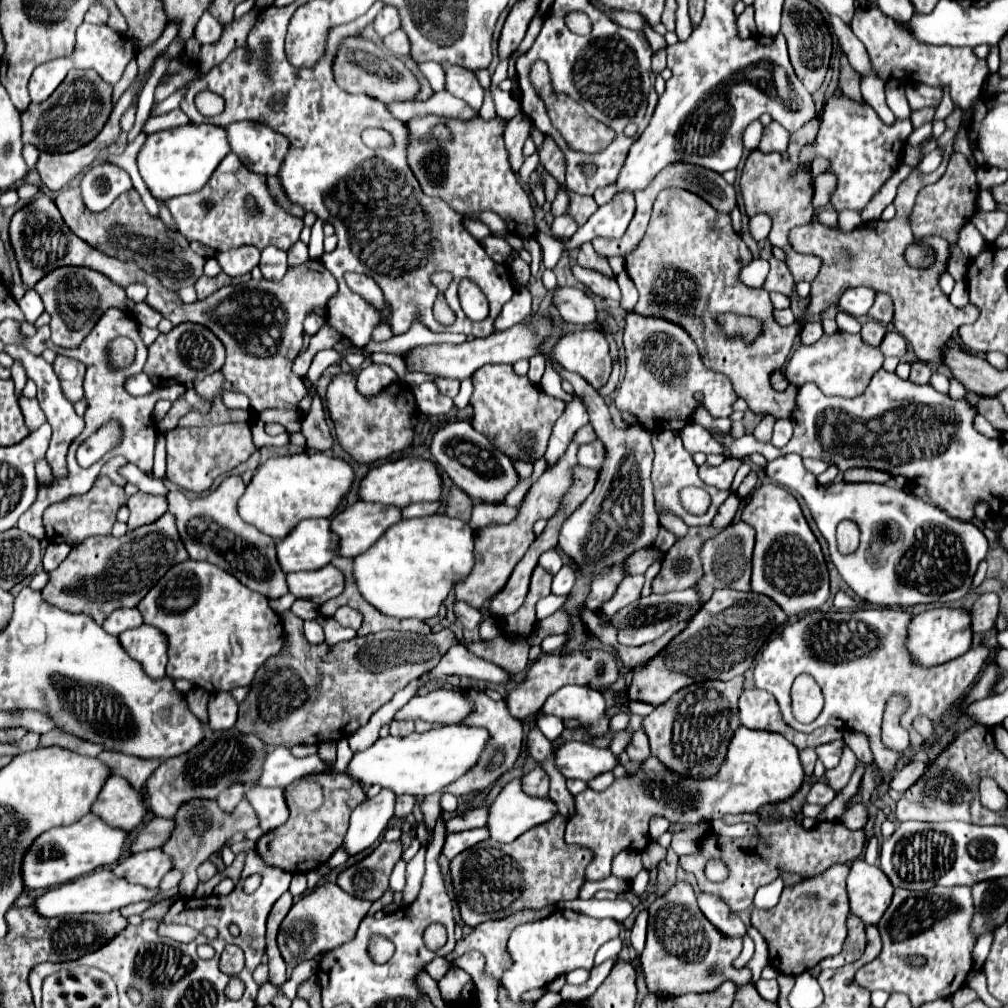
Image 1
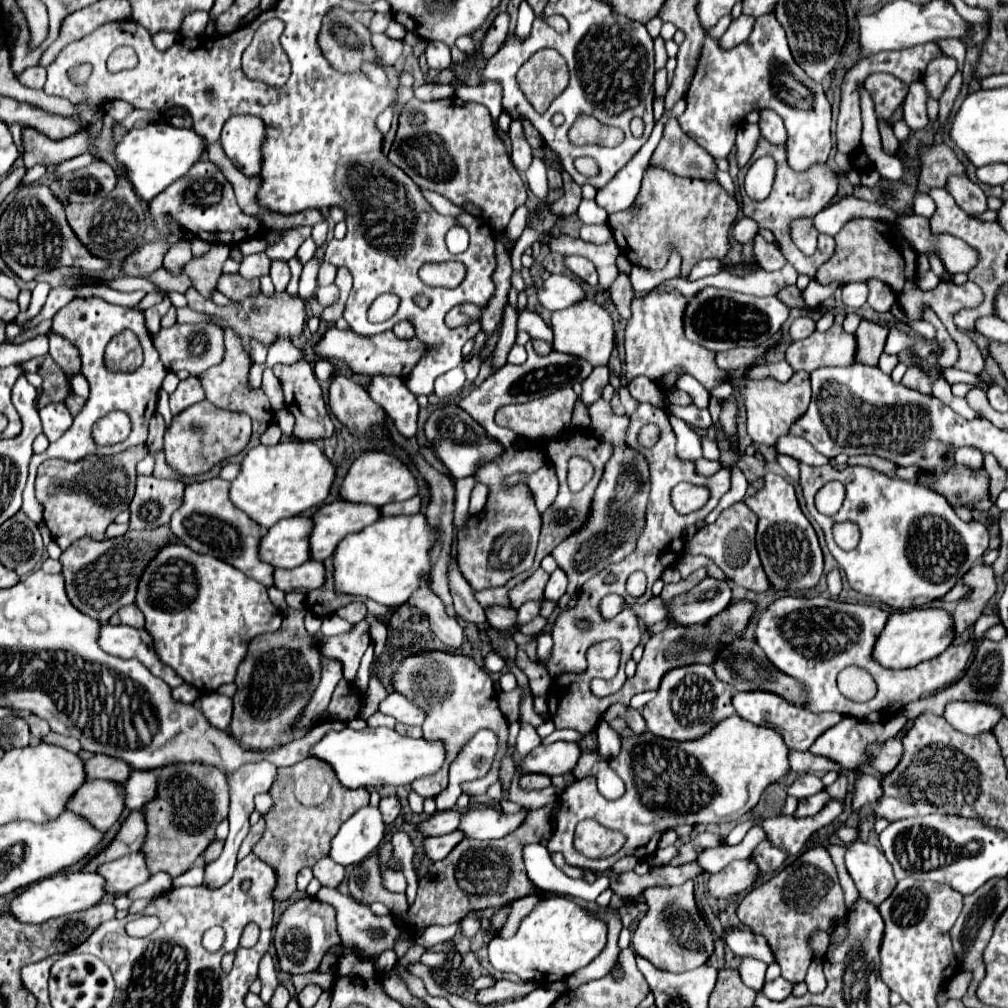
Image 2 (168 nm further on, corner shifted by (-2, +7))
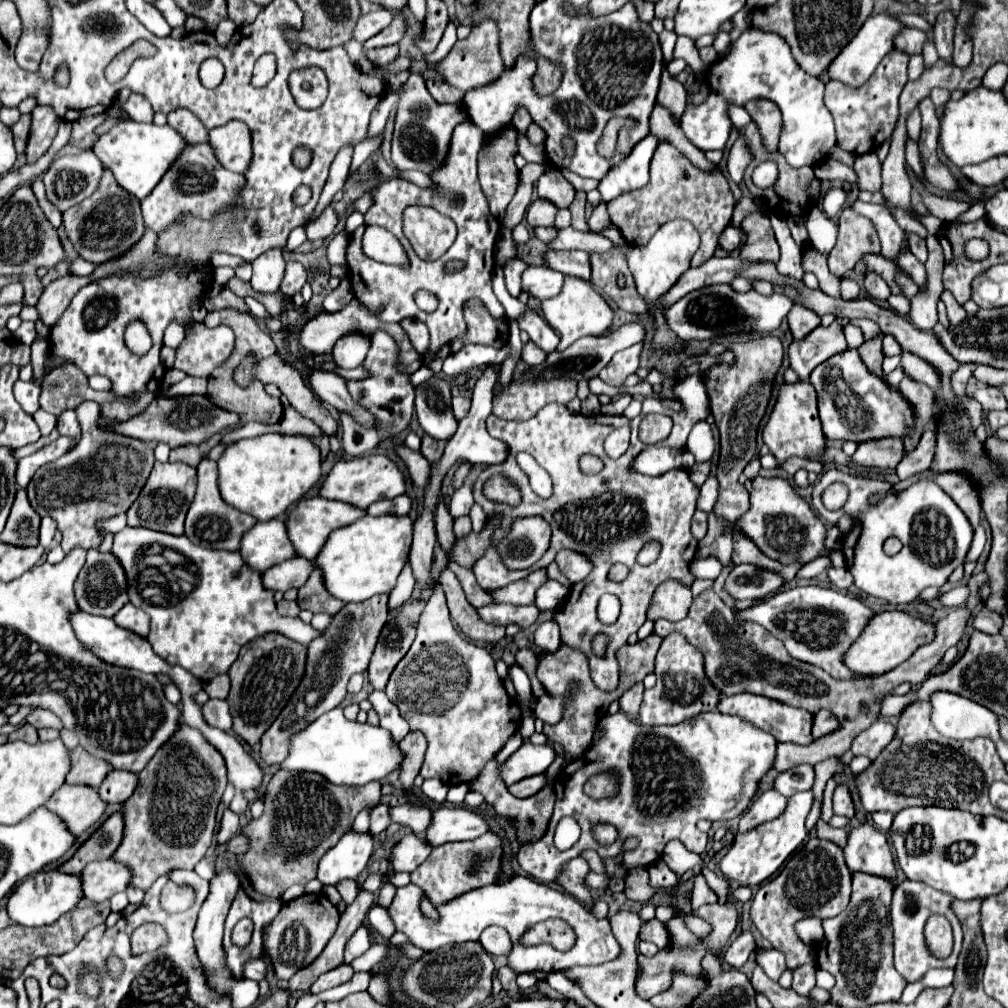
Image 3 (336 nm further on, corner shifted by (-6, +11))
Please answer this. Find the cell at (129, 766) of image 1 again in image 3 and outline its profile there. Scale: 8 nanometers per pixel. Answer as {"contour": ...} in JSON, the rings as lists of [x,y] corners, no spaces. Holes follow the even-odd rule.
{"contour":[[[80,746],[70,750],[70,764],[72,768],[68,772],[66,784],[84,784],[92,788],[98,788],[106,774],[112,770],[104,760],[88,756],[88,752]]]}

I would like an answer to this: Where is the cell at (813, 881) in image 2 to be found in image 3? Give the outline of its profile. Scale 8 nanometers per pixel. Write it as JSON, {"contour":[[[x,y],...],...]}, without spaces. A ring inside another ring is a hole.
{"contour":[[[812,836],[798,852],[790,856],[782,872],[768,884],[762,884],[752,898],[752,920],[756,930],[770,940],[770,944],[786,954],[786,964],[794,970],[800,964],[814,962],[812,947],[804,944],[796,932],[794,924],[802,918],[832,918],[838,916],[850,902],[850,870],[844,862],[842,848],[830,840]]]}

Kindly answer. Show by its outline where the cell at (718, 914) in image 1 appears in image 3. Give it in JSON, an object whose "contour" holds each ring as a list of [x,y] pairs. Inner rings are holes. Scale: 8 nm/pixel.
{"contour":[[[766,950],[762,954],[756,954],[758,958],[758,964],[764,968],[764,972],[772,978],[772,980],[778,980],[782,976],[784,970],[788,970],[786,966],[786,958],[780,950]]]}

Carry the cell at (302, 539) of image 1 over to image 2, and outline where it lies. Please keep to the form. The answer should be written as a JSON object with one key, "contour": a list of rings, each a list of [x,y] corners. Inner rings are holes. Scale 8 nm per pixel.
{"contour":[[[294,516],[274,524],[260,542],[260,558],[274,568],[296,568],[308,562],[312,518]]]}

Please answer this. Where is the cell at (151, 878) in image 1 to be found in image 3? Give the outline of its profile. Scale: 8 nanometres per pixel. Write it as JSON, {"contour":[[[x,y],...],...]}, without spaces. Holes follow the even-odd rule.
{"contour":[[[114,860],[92,862],[82,872],[84,898],[98,904],[110,900],[116,892],[122,892],[130,884],[130,870]]]}

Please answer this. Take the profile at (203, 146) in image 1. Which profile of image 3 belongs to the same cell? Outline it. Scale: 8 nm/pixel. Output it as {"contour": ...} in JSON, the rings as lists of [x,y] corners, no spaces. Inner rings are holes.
{"contour":[[[130,120],[130,122],[112,126],[100,138],[96,138],[92,144],[92,152],[102,162],[102,168],[110,170],[116,182],[126,192],[132,192],[132,196],[142,200],[144,196],[148,196],[148,192],[152,192],[152,188],[160,182],[164,172],[180,156],[184,144],[186,144],[184,138],[168,124],[156,126],[156,124],[144,124],[144,122]]]}

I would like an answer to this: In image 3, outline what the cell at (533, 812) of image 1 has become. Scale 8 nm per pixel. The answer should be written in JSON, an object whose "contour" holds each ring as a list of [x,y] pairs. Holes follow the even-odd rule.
{"contour":[[[440,806],[432,812],[432,824],[422,838],[432,846],[440,846],[446,842],[474,840],[484,832],[488,832],[488,824],[480,814],[466,808]]]}

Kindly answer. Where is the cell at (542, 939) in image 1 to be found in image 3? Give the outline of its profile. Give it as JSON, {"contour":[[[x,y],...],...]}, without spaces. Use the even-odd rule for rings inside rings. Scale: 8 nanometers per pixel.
{"contour":[[[514,876],[506,884],[500,884],[500,882],[488,884],[484,888],[466,892],[464,896],[458,896],[456,900],[450,900],[448,904],[440,904],[436,908],[438,920],[428,918],[420,910],[420,902],[424,900],[424,896],[426,894],[422,892],[422,888],[418,888],[416,884],[408,884],[404,888],[398,888],[392,906],[388,908],[388,914],[396,926],[396,932],[406,934],[410,938],[410,942],[416,944],[418,948],[422,948],[424,952],[432,952],[446,944],[478,940],[483,930],[489,925],[504,926],[508,930],[512,946],[514,946],[512,952],[508,954],[508,966],[516,974],[534,972],[534,970],[562,972],[572,966],[602,964],[608,960],[616,960],[622,952],[620,944],[616,942],[616,938],[610,930],[610,922],[606,918],[604,920],[592,918],[592,914],[584,908],[584,904],[578,902],[576,898],[572,898],[570,894],[566,894],[564,890],[552,888],[548,884],[540,884],[540,882],[524,878],[524,876]],[[546,918],[562,918],[574,928],[576,946],[572,950],[558,952],[552,946],[520,946],[518,944],[522,932],[528,926],[542,922]]]}

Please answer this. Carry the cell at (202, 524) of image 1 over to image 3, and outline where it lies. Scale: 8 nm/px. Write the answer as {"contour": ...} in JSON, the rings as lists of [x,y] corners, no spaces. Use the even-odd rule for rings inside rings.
{"contour":[[[202,460],[198,464],[198,490],[196,498],[188,510],[186,516],[186,536],[192,544],[202,548],[214,548],[214,550],[230,550],[236,552],[240,548],[240,538],[246,530],[250,530],[258,520],[254,516],[248,516],[232,506],[228,506],[220,492],[218,492],[218,466],[212,460]]]}

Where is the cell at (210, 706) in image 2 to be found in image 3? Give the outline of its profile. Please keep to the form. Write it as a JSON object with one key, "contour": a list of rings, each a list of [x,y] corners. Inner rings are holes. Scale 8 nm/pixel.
{"contour":[[[208,700],[202,706],[202,716],[204,716],[204,722],[212,724],[212,728],[220,728],[224,732],[230,732],[232,728],[232,716],[226,700]]]}

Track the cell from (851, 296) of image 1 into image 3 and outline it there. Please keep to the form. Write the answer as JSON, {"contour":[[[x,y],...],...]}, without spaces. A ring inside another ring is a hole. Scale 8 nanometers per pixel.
{"contour":[[[844,276],[842,278],[842,284],[840,284],[840,298],[842,300],[856,300],[860,294],[860,286],[856,280]]]}

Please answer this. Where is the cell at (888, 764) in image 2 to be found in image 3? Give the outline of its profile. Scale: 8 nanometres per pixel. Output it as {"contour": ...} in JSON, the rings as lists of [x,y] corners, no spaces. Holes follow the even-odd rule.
{"contour":[[[876,720],[870,728],[866,728],[864,732],[860,732],[854,740],[852,740],[852,754],[862,754],[868,756],[870,760],[874,760],[894,738],[894,726],[890,722],[884,720]]]}

